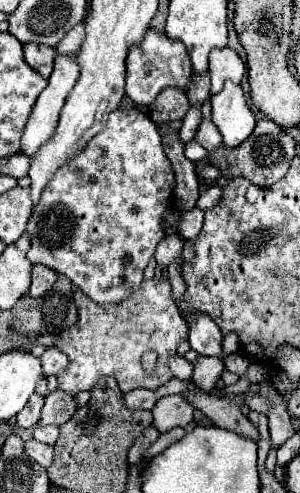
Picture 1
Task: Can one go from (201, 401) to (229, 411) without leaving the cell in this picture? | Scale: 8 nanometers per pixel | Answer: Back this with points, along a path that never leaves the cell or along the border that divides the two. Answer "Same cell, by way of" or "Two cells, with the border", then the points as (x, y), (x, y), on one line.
Same cell, by way of (215, 410)

